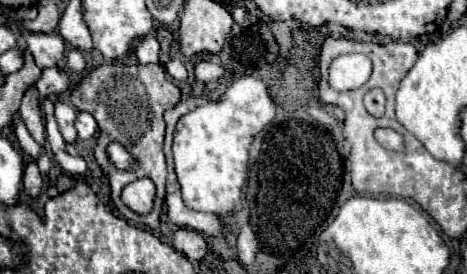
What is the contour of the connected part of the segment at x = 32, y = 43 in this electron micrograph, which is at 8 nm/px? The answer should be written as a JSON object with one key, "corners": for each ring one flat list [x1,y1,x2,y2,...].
{"corners":[[22,28,20,30,25,35,27,47,33,53,35,63,41,69,55,67,57,61,61,61,65,51,65,39,59,33,27,33]]}

